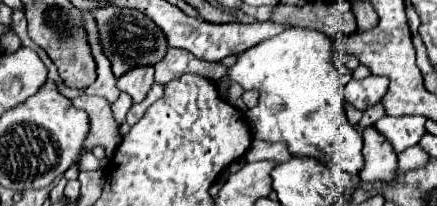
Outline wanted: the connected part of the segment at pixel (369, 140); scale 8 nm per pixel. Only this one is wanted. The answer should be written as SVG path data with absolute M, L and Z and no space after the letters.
M372 126L364 132L364 168L354 178L356 184L390 182L396 176L396 156L390 142L386 142Z

